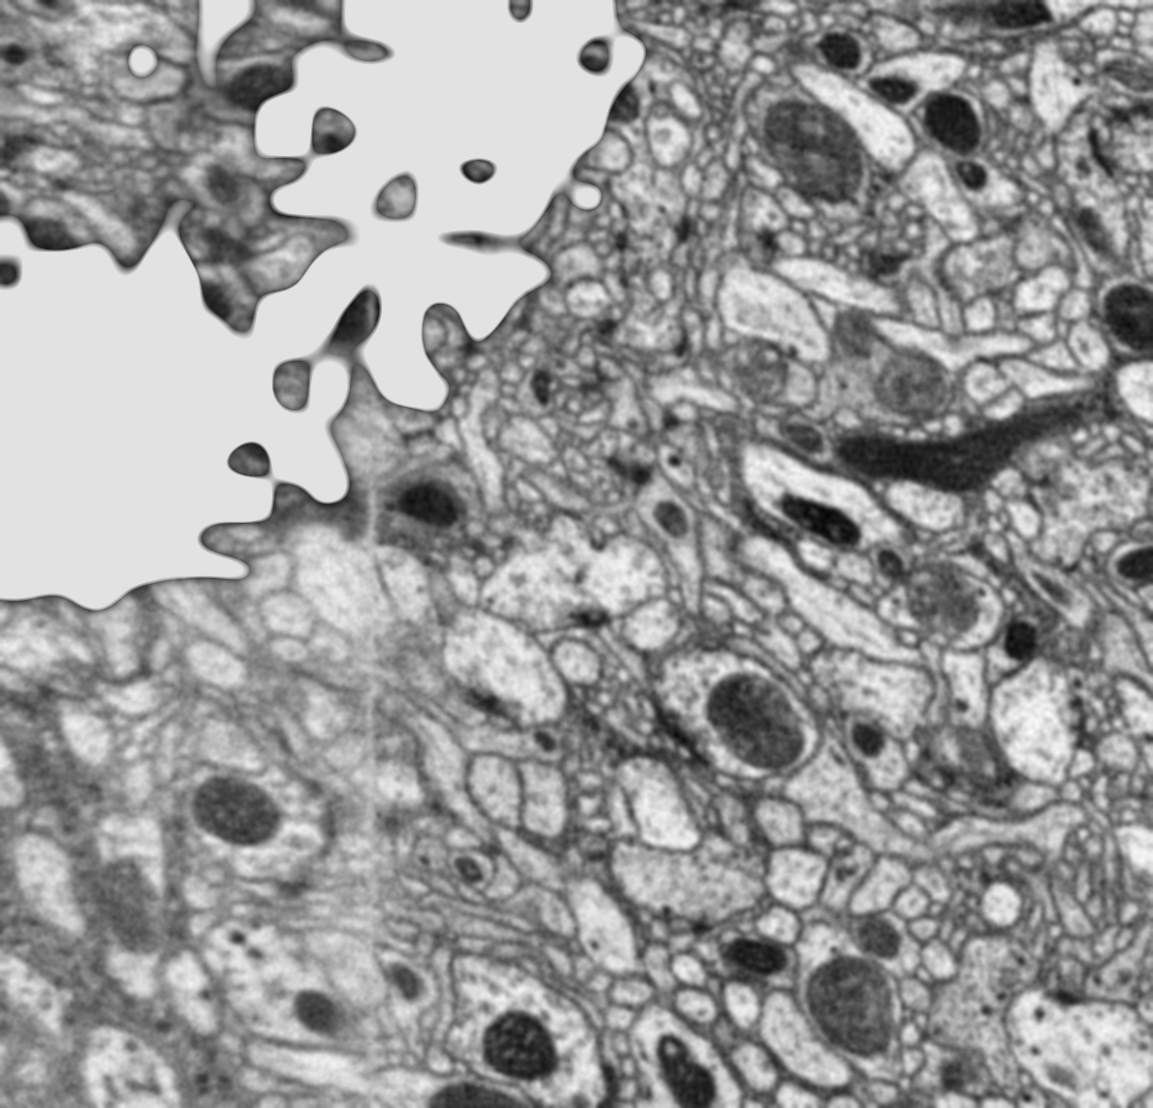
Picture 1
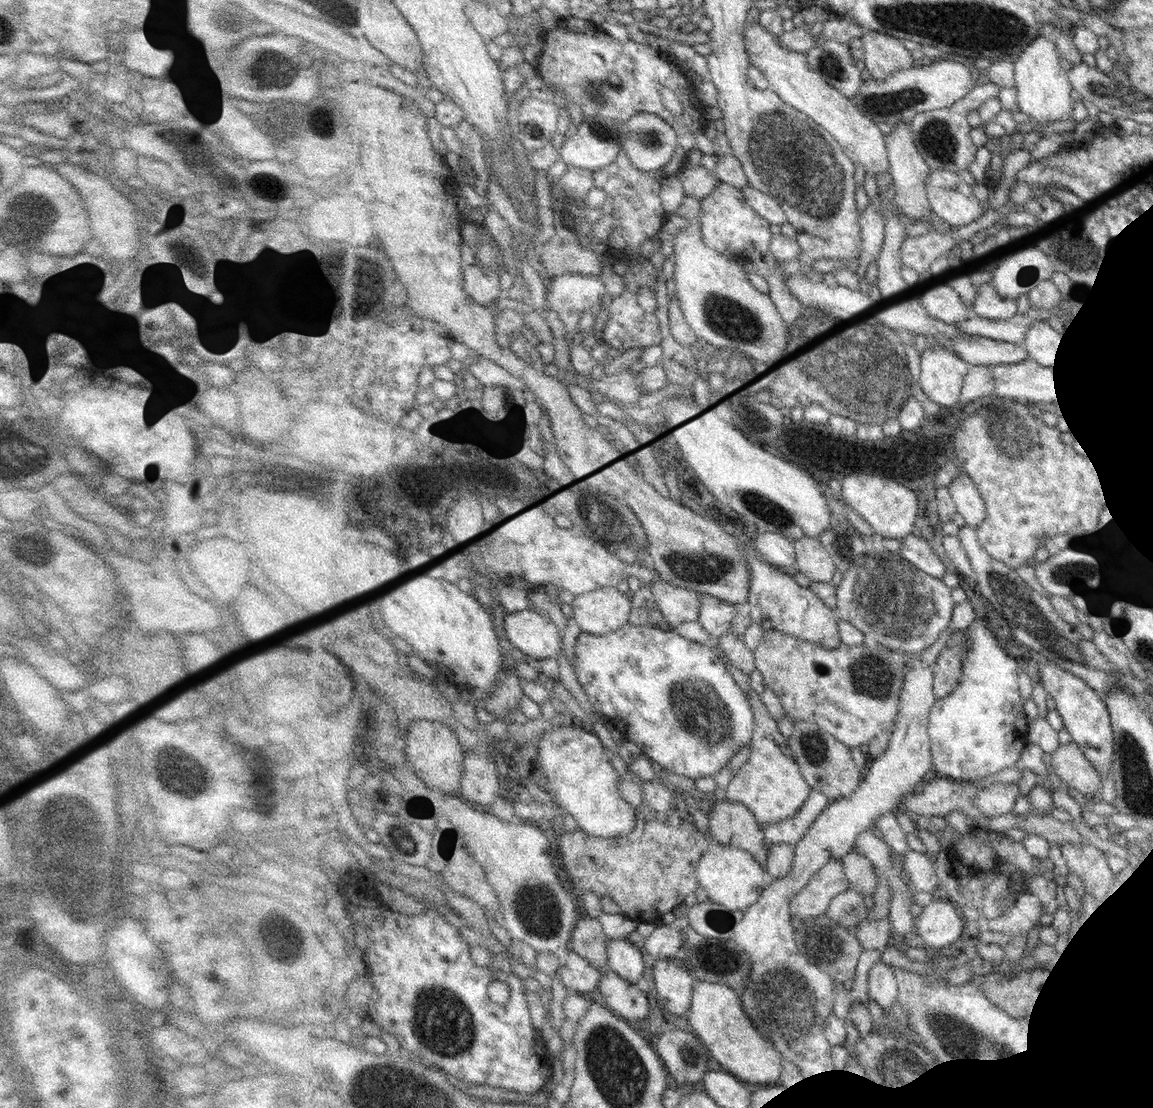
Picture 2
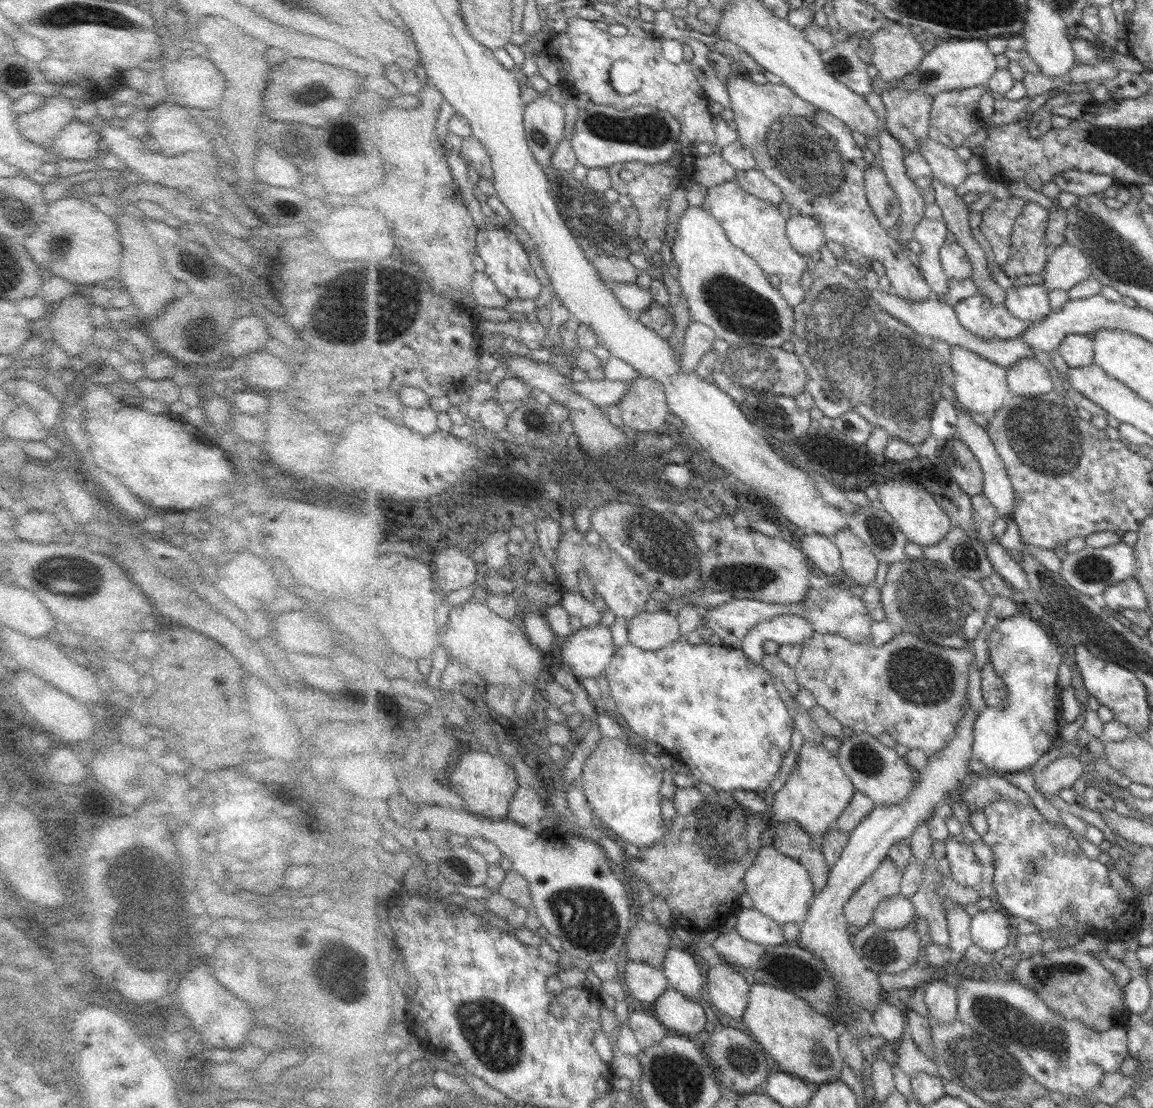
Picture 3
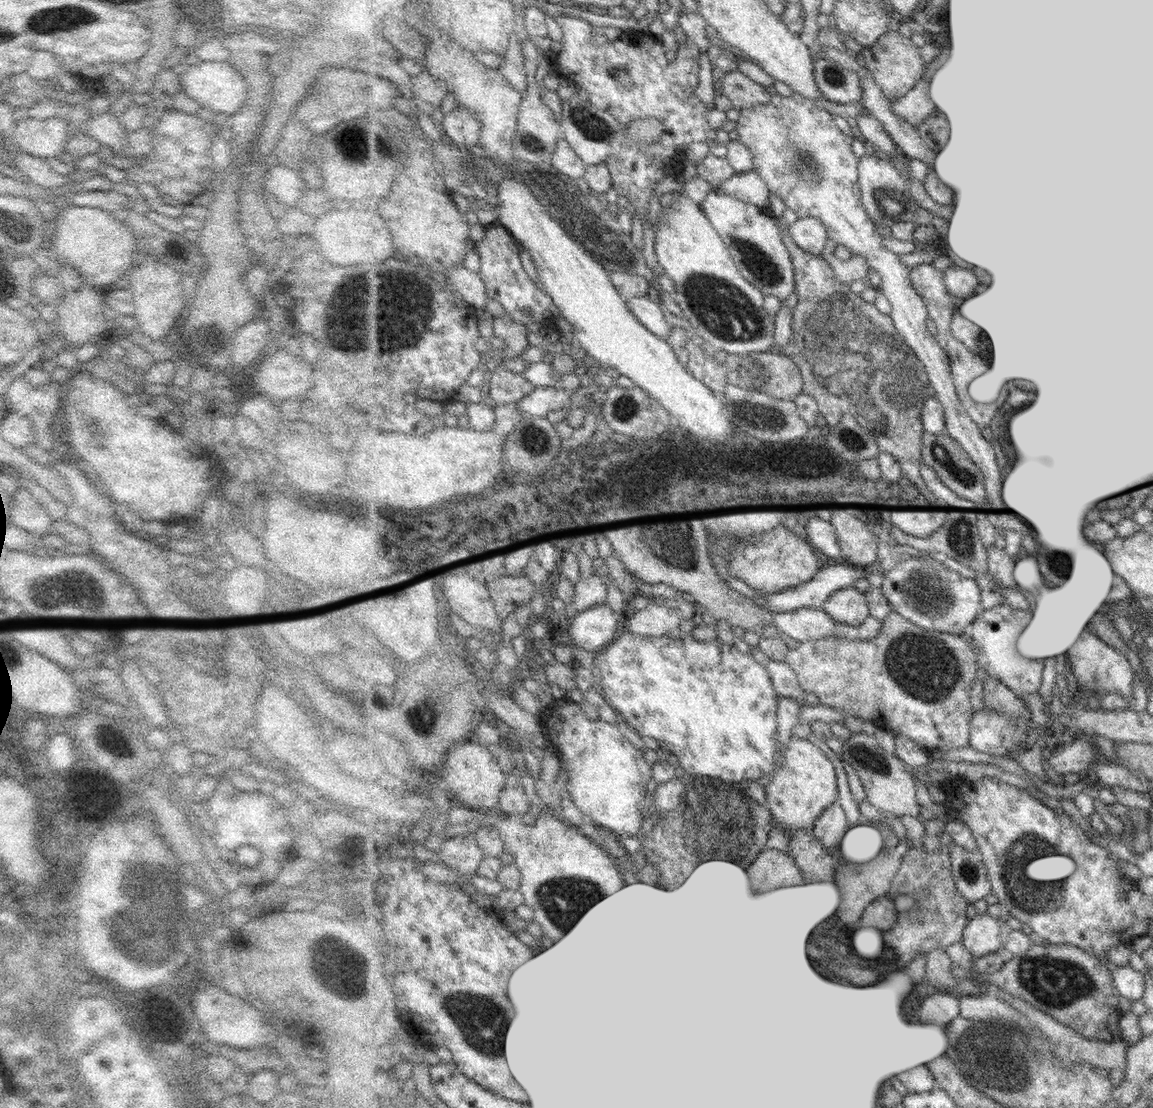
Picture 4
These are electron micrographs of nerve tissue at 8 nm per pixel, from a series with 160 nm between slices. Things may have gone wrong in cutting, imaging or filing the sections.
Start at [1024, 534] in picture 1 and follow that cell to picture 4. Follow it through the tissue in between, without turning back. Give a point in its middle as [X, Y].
[806, 160]

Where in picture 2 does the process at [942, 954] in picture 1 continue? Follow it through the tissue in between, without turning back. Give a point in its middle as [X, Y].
[883, 984]

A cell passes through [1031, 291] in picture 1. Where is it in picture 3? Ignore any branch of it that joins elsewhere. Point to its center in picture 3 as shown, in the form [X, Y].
[1067, 267]

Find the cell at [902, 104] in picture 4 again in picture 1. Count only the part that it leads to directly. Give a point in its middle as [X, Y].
[928, 183]

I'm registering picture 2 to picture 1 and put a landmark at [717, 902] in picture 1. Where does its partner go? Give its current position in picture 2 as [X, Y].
[659, 892]

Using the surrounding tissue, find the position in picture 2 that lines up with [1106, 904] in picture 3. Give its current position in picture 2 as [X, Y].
[1050, 916]

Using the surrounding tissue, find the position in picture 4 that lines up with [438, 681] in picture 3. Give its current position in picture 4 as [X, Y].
[437, 671]

